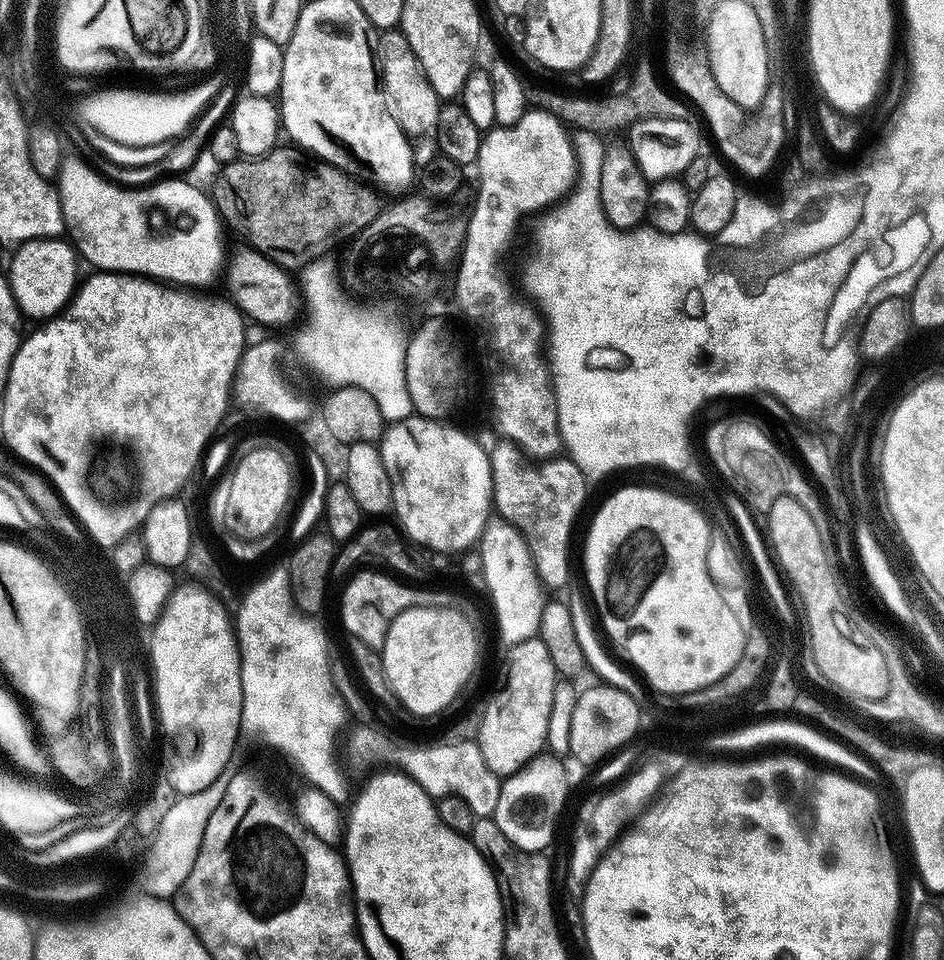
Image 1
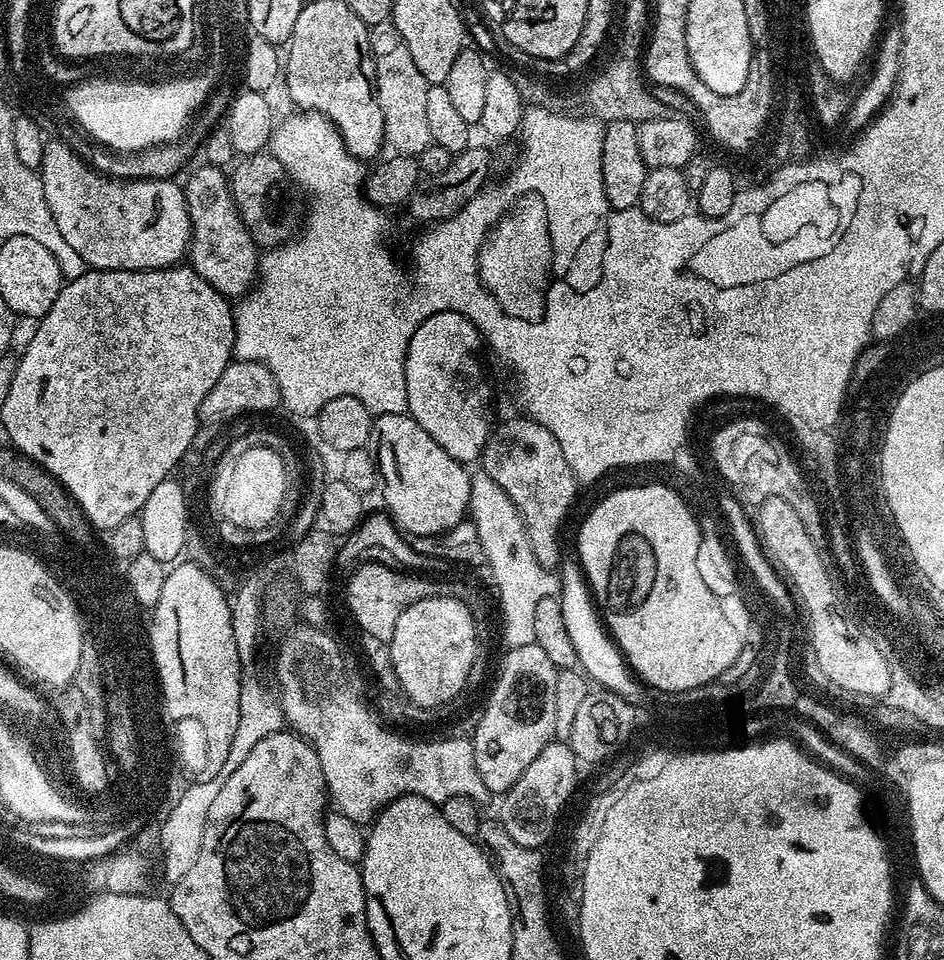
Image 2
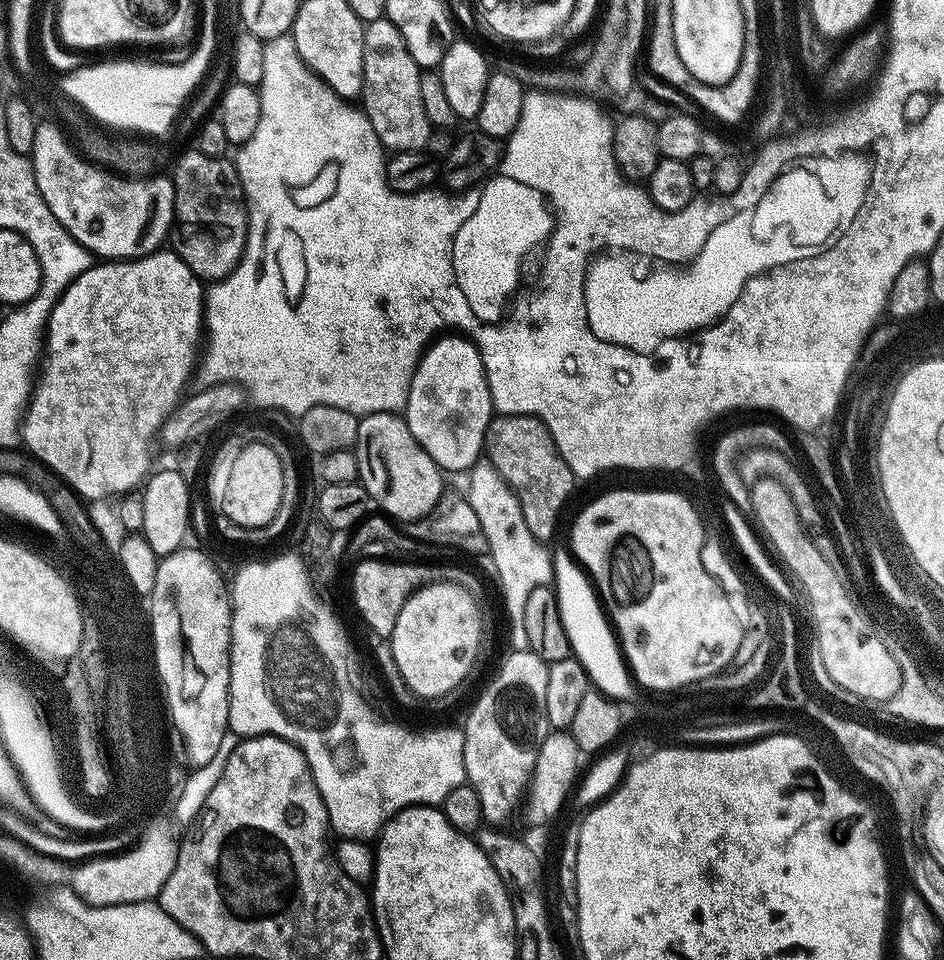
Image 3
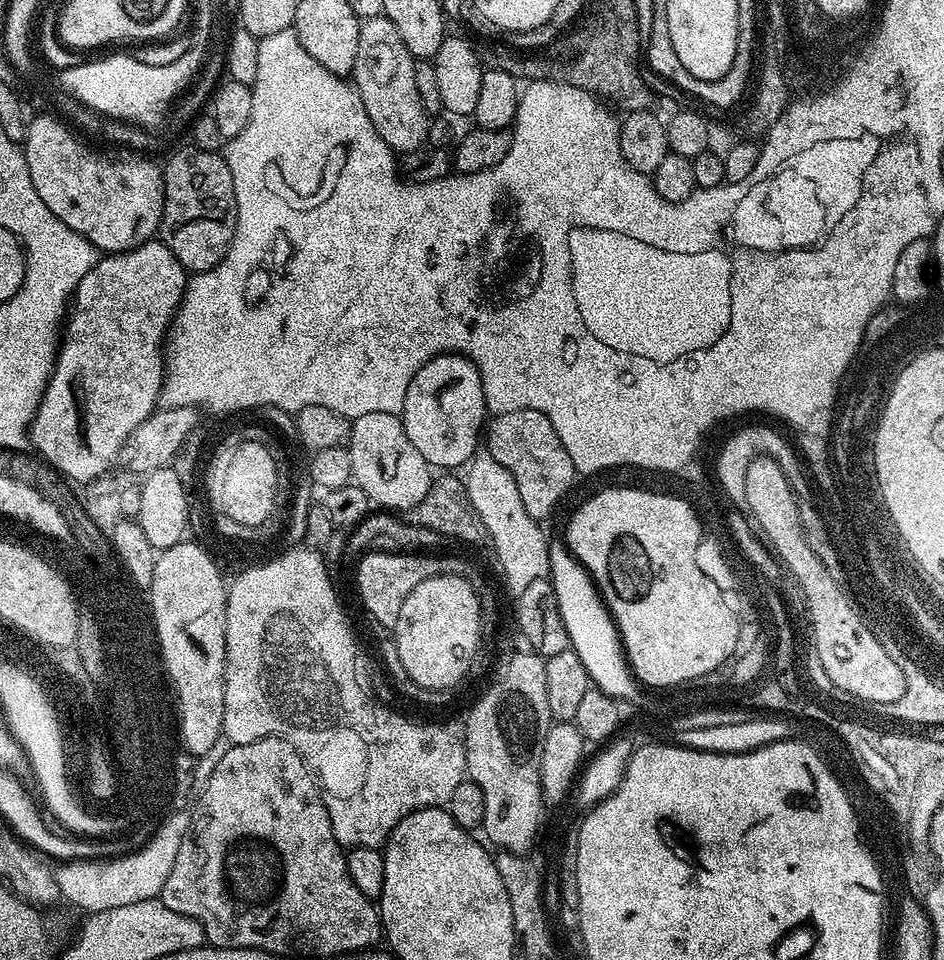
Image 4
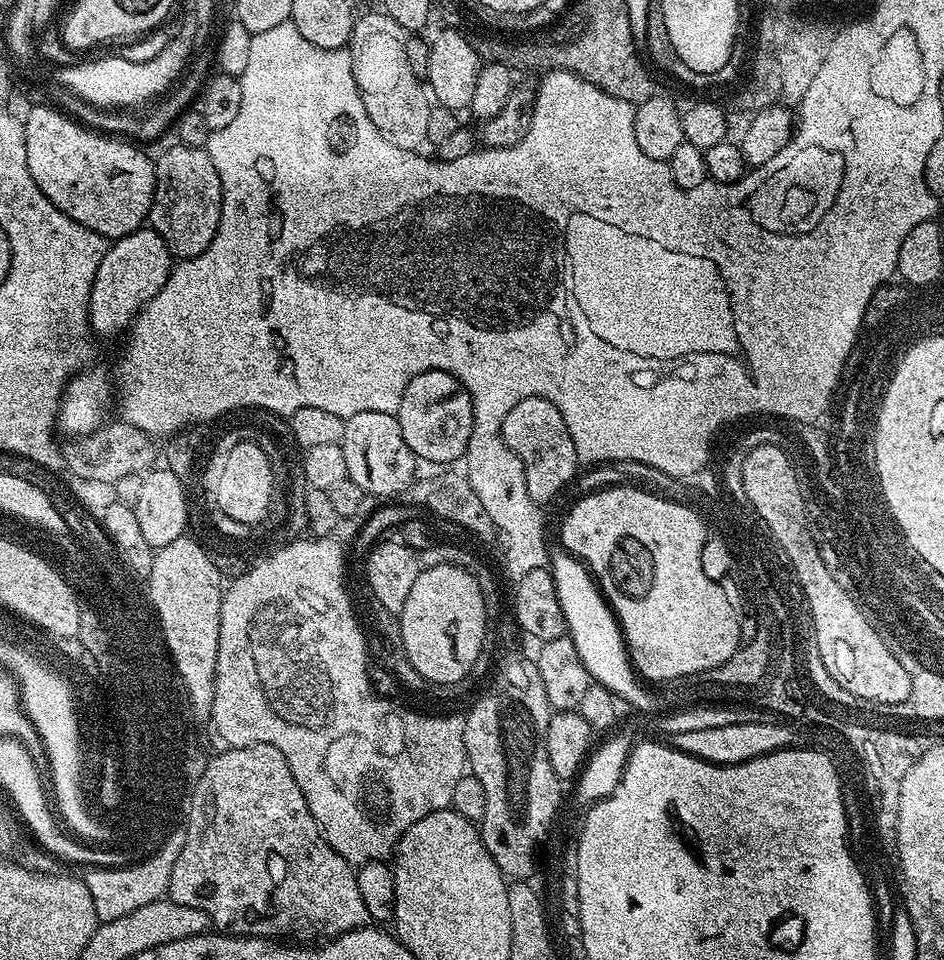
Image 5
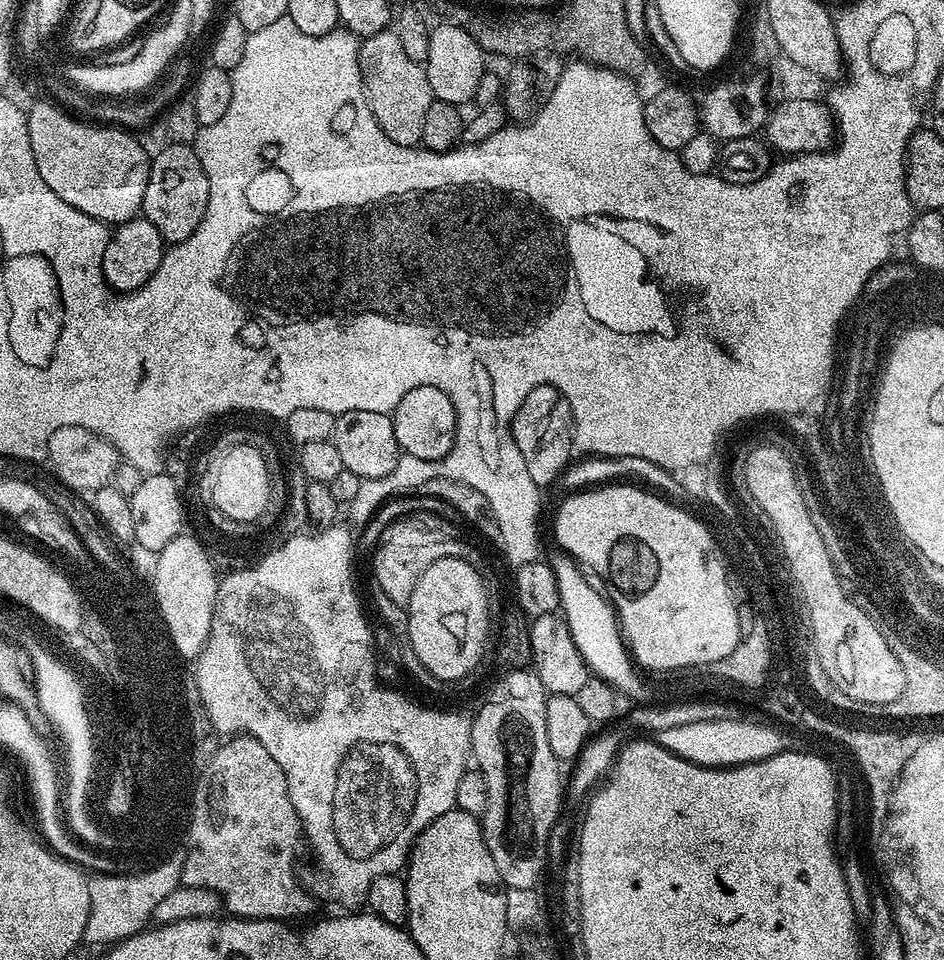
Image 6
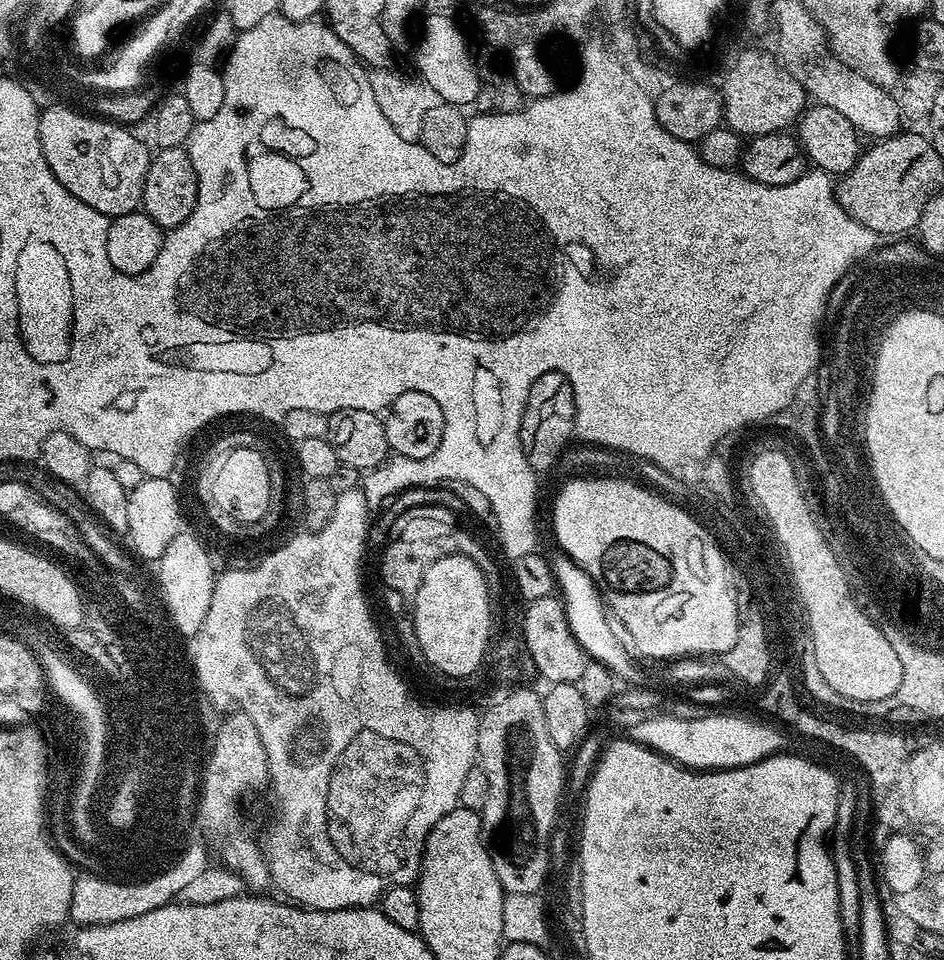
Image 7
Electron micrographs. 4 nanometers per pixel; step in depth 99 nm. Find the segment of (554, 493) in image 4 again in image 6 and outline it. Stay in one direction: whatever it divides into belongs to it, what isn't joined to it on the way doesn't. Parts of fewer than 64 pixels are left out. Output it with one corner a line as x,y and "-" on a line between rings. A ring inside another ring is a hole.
549,384
534,386
534,390
526,394
522,406
518,406
518,414
514,414
512,437
518,446
518,454
522,454
526,462
530,478
534,478
538,486
552,484
556,479
559,481
565,475
569,467
568,459
571,458
572,452
574,453
572,411
566,398
557,388

